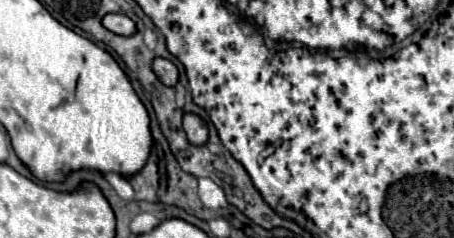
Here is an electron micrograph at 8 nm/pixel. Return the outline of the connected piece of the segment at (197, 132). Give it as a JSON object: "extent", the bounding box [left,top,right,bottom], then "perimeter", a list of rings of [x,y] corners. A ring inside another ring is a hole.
{"extent":[183,113,207,145],"perimeter":[[[187,113],[183,117],[183,129],[185,129],[187,137],[189,137],[189,143],[203,145],[207,141],[207,125],[205,125],[205,121],[199,115]]]}

